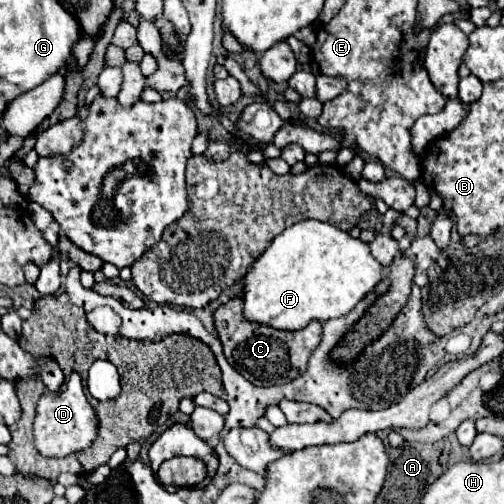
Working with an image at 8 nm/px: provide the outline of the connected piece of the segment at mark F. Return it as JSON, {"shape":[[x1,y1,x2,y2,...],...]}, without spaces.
{"shape":[[302,220,286,228,270,248,258,256,248,274,244,276,244,316,252,322,260,322,280,330,300,330,310,320,326,322,348,314,374,286,382,280,382,264,370,254,370,246,360,238,352,238,348,232,320,220]]}

